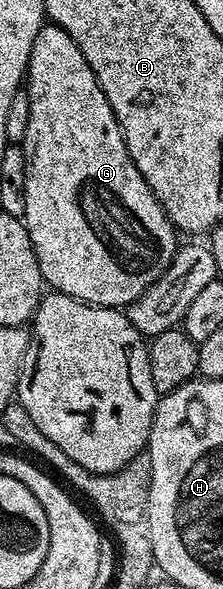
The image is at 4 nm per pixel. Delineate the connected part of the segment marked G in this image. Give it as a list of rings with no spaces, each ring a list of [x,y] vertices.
[[[46,23],[41,26],[39,35],[35,35],[35,47],[31,47],[27,70],[27,92],[30,119],[27,120],[26,137],[23,142],[25,162],[27,163],[27,187],[25,188],[27,207],[23,220],[37,256],[42,282],[50,290],[66,293],[77,301],[87,302],[88,305],[102,305],[108,309],[121,309],[129,306],[133,301],[137,301],[167,271],[179,246],[178,230],[174,229],[171,219],[163,211],[159,199],[155,199],[151,187],[147,187],[143,175],[139,175],[139,171],[125,146],[119,123],[111,111],[111,103],[107,103],[97,82],[97,77],[91,71],[87,59],[83,59],[83,51],[79,47],[79,43],[75,43],[75,39],[71,39],[71,35],[67,35],[67,31],[63,31],[63,27]]]

